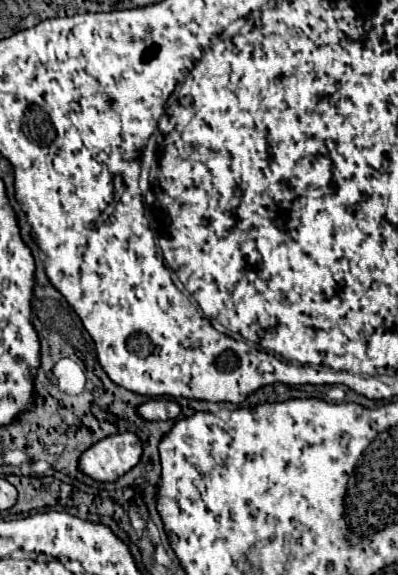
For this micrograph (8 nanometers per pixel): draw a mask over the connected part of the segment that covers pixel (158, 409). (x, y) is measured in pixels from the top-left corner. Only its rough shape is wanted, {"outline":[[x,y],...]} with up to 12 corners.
{"outline":[[150,400],[138,408],[144,420],[176,420],[174,400]]}

